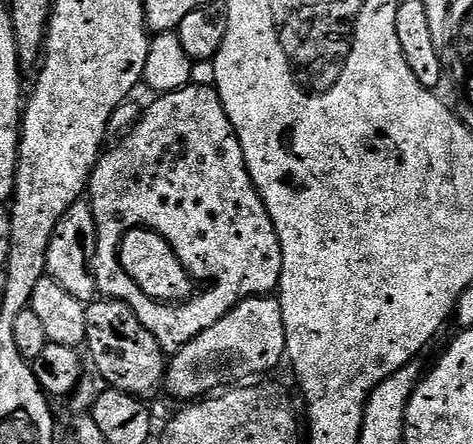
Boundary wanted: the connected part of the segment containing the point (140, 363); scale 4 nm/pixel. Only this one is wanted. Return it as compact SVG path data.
M98 298L85 308L87 313L87 337L85 343L93 354L97 371L115 391L136 395L138 399L152 400L157 390L167 383L167 352L146 329L143 321L118 299Z

